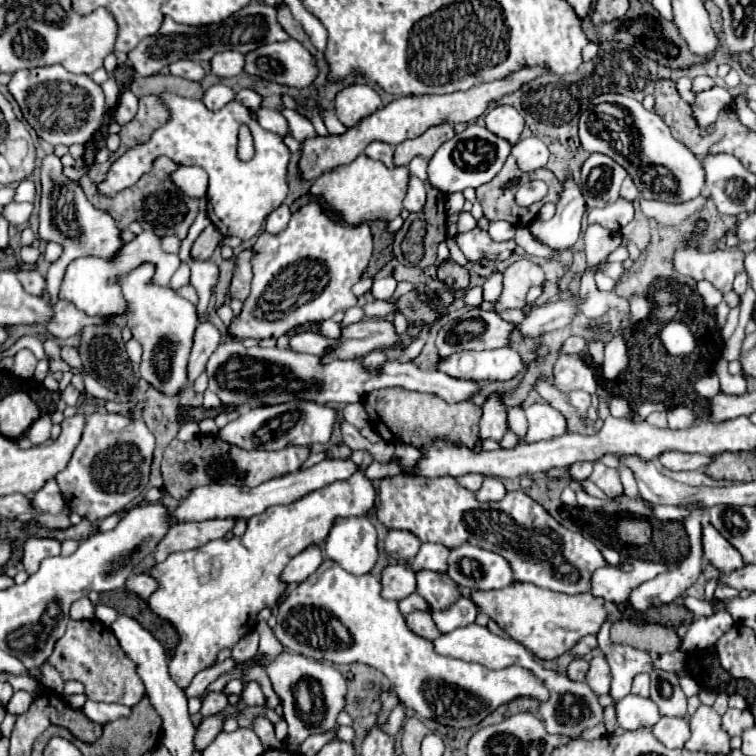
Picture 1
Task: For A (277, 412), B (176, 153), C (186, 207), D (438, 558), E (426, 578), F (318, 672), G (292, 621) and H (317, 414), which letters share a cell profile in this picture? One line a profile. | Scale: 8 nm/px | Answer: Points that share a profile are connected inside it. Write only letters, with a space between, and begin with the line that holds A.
A H
B
C
D
E
F
G

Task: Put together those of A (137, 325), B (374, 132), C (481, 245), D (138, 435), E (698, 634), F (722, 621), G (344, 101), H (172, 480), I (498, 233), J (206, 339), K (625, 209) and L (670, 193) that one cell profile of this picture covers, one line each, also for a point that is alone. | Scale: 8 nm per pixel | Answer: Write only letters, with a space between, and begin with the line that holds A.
A
B
C
D
E F
G
H
I
J
K
L

